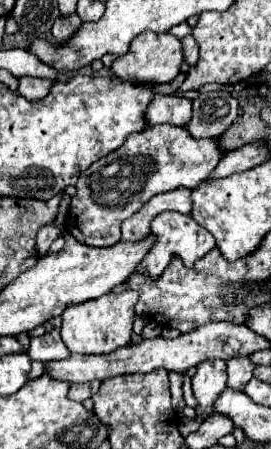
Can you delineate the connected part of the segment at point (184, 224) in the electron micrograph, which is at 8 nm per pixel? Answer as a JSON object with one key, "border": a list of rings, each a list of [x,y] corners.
{"border":[[[163,212],[159,214],[153,224],[151,224],[151,232],[157,236],[157,244],[151,248],[151,252],[147,254],[147,258],[143,260],[143,264],[137,268],[139,272],[147,272],[149,276],[159,276],[165,266],[171,262],[171,256],[177,254],[185,266],[193,266],[195,260],[199,260],[201,256],[205,256],[213,246],[215,246],[215,238],[203,228],[199,226],[193,216],[189,214],[177,214],[177,212]]]}

